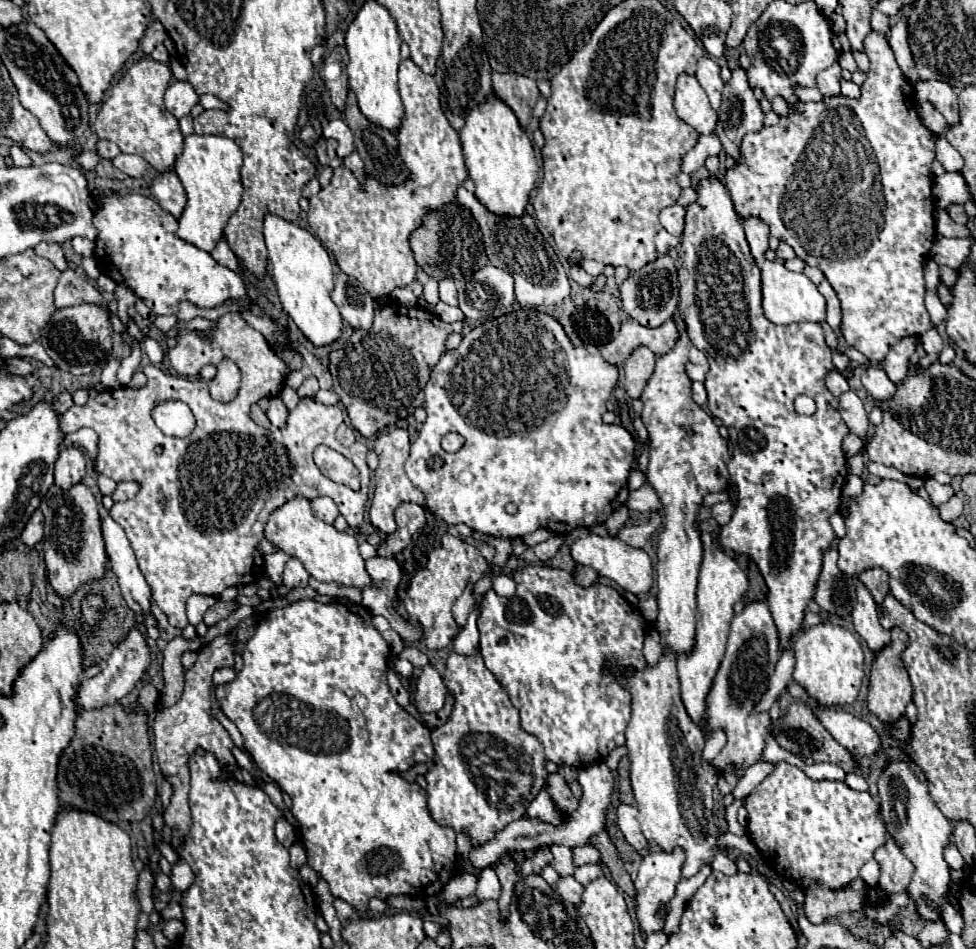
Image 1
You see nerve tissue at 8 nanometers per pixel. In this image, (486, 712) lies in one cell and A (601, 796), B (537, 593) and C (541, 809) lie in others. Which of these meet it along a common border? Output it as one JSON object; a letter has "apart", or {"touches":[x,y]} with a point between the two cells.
{"A":{"touches":[498,831]},"B":{"touches":[513,705]},"C":{"touches":[532,799]}}

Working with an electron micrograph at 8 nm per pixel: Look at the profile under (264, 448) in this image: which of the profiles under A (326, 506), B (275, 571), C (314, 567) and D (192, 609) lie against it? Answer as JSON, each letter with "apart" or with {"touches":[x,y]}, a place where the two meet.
{"A":{"touches":[331,499]},"B":{"touches":[263,564]},"C":{"touches":[279,506]},"D":{"touches":[189,597]}}

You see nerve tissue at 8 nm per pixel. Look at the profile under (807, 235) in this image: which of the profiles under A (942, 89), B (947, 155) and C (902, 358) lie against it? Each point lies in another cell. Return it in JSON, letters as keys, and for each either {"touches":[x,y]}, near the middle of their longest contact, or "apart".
{"A":{"touches":[915,94]},"B":{"touches":[934,148]},"C":{"touches":[895,343]}}

